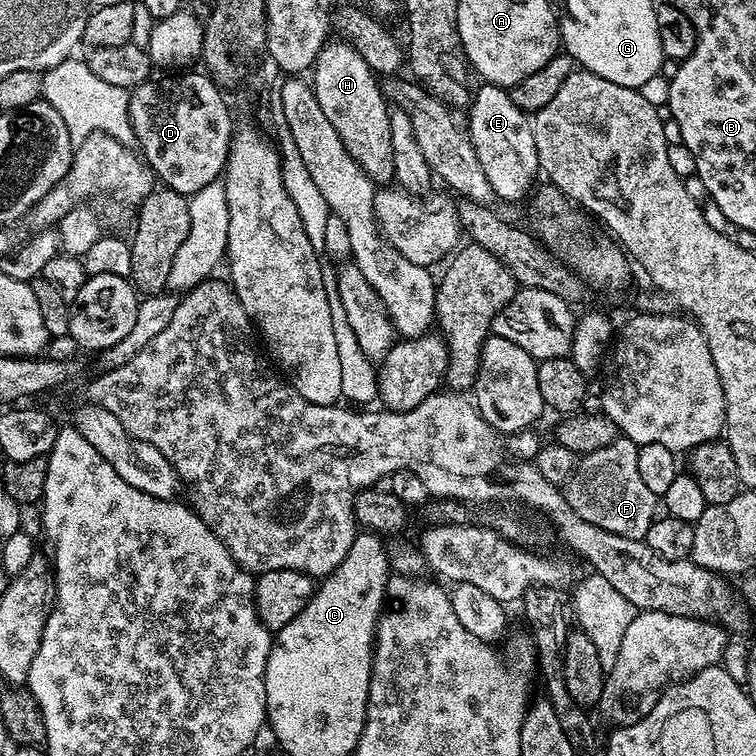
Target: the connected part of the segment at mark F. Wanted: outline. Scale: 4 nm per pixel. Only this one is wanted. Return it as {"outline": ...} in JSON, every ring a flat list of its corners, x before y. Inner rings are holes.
{"outline":[[618,438,610,446,583,457,563,494,578,518,602,530,610,530,610,534,622,534,622,538,635,540,647,537,662,508,661,497,655,496,642,482,642,474,638,474,638,446,627,438]]}

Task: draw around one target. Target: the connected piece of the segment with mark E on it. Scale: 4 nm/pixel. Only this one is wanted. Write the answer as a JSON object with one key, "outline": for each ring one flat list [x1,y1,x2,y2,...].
{"outline":[[483,83,477,87,469,104,466,126,475,153,490,181,497,199,508,202,525,198,535,187,536,176,540,174,537,146,534,142,533,128,529,115,515,106,511,93,496,84]]}

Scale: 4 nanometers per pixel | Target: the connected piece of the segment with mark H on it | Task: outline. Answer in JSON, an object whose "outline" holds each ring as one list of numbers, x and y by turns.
{"outline":[[343,42,325,43,318,54,316,63,310,72,310,83,314,94,318,98,318,106,322,106,322,114,330,121,330,126,338,130,338,138,342,138,342,146,362,166,364,173,372,179,377,186,388,186,393,183,395,174,394,151,391,145,390,134,390,105,384,98,384,89,372,67,358,54,358,50,350,44]]}

